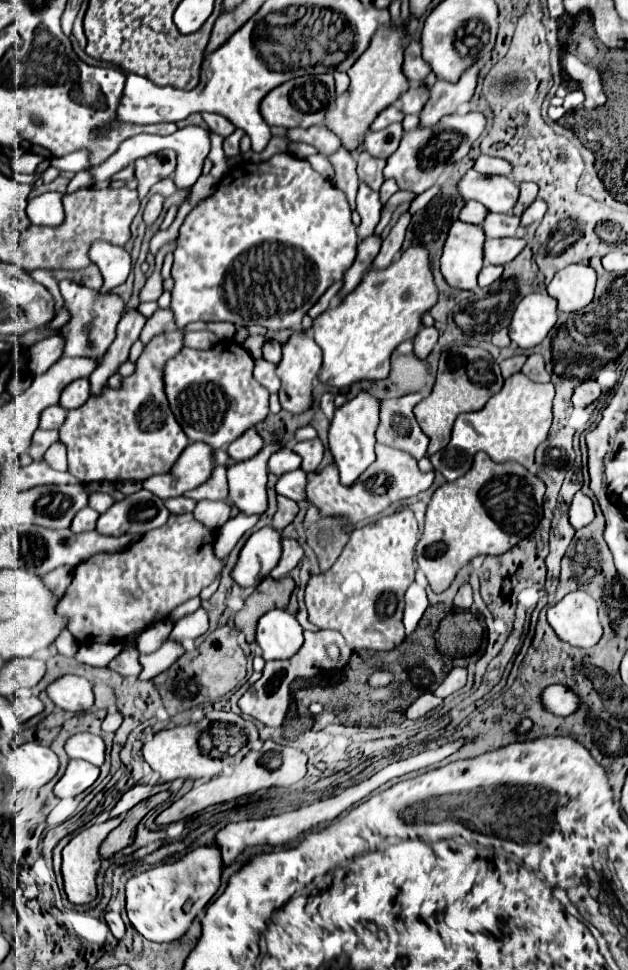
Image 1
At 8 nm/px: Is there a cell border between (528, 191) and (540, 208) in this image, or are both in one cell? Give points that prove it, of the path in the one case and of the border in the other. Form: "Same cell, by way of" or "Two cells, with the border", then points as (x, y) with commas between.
Two cells, with the border (520, 218), (521, 214), (537, 198)

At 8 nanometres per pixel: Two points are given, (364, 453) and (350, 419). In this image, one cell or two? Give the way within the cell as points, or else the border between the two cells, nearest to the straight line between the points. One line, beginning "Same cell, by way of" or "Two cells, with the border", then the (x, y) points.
Same cell, by way of (366, 448)

